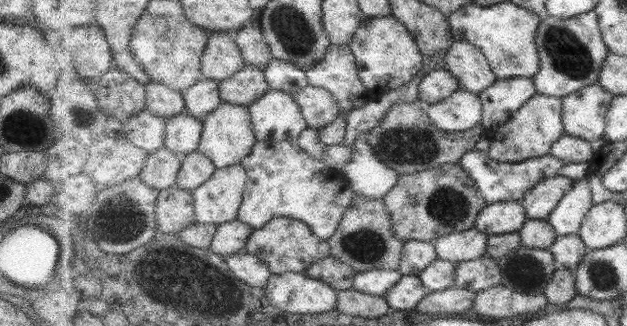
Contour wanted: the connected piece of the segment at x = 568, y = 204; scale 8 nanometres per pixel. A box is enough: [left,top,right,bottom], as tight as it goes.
[548,177,594,235]

